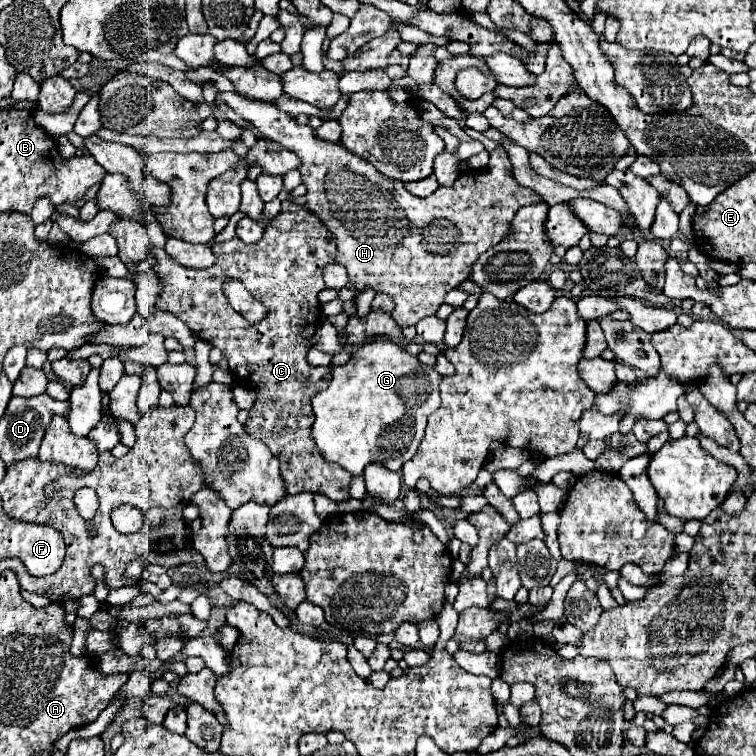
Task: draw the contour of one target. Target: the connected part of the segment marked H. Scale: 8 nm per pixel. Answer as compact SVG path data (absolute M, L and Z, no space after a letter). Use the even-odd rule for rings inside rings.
M225 92L221 94L221 98L247 122L251 122L259 132L263 132L273 142L281 144L285 150L295 152L303 160L299 172L303 174L303 182L307 186L307 208L337 238L335 262L347 268L349 280L357 282L359 292L363 290L363 286L373 286L377 292L389 294L395 300L393 320L401 328L415 326L425 316L435 316L439 306L445 302L445 294L463 284L465 280L469 280L471 266L477 262L477 258L511 234L511 222L515 212L521 206L529 206L541 200L541 196L513 182L513 166L507 150L501 146L493 152L493 170L487 168L481 170L481 174L477 170L467 170L455 180L453 186L441 186L429 198L417 198L405 190L403 182L385 178L381 172L375 170L375 166L369 166L369 162L357 158L345 146L313 138L311 126L299 126L291 116L279 112L277 106L269 102L251 102L237 92ZM399 246L407 246L407 250L403 250L407 254L397 254L395 250Z

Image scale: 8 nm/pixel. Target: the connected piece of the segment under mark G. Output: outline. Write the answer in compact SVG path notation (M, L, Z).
M373 340L363 344L347 364L333 366L333 380L329 386L313 396L313 438L325 460L337 462L341 468L353 476L363 474L365 466L371 462L381 462L393 472L399 472L407 460L417 452L419 442L427 426L427 418L441 406L439 382L441 374L433 368L423 366L415 356L411 356L403 346L391 340Z

